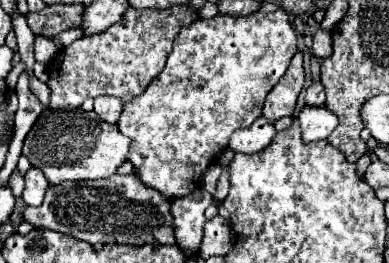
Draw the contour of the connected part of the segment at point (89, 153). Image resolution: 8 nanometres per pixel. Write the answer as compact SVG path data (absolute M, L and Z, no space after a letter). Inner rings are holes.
M46 108L32 130L28 132L24 140L22 154L30 160L34 168L40 168L50 184L62 184L64 180L98 180L98 178L108 178L118 172L120 164L126 160L130 150L130 138L124 136L116 124L108 124L96 116L94 110L86 112L82 108L72 108L72 110L52 110Z

